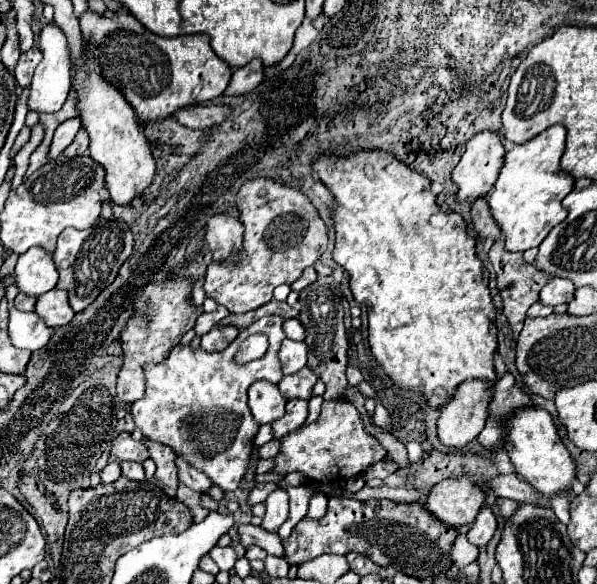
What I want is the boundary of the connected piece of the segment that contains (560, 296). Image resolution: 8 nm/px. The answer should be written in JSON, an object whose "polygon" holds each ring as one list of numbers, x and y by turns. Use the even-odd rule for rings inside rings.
{"polygon":[[552,278,542,290,540,290,540,302,542,304,568,304,574,298,574,284,566,278]]}

